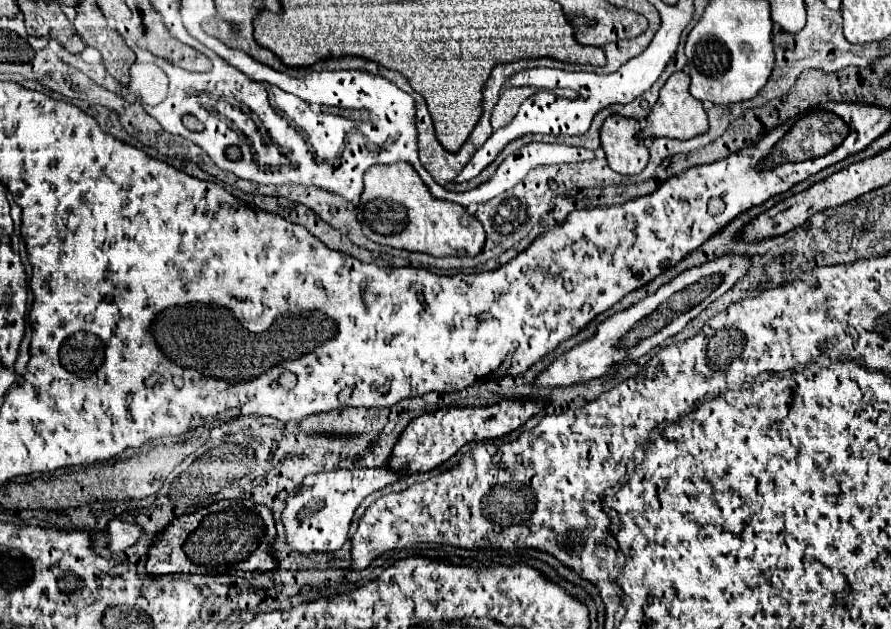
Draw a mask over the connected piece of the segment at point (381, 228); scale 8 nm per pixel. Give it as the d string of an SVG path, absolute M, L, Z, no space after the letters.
M409 163L373 165L365 173L365 189L357 207L357 219L367 239L433 257L475 257L483 251L485 231L479 219L451 201L435 199Z

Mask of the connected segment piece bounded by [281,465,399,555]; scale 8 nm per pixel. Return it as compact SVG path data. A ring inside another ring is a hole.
M385 465L375 469L337 469L331 473L313 473L303 479L303 483L287 497L281 521L285 527L287 545L299 553L335 553L347 541L349 525L355 509L361 501L389 483L395 483L399 475L389 471Z

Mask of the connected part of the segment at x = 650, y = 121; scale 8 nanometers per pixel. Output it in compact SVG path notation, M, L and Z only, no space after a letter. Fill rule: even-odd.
M685 71L673 73L667 83L661 87L661 95L657 99L657 105L651 109L651 113L645 119L645 131L643 137L673 137L673 139L691 139L695 135L701 135L707 131L707 113L703 109L703 103L697 101L689 93L689 75Z

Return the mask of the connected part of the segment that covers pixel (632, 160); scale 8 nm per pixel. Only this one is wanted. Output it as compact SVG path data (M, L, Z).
M611 115L601 127L601 147L609 167L621 175L637 175L649 161L649 151L639 139L641 127L637 119Z

